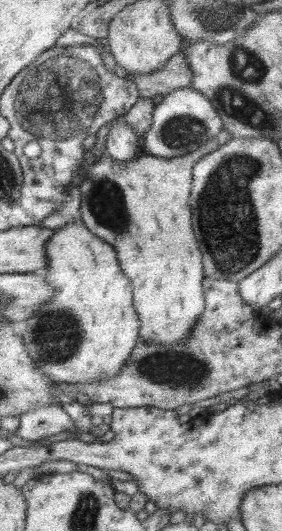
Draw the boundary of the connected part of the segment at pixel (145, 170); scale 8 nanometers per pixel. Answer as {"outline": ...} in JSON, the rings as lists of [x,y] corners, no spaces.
{"outline":[[[211,145],[201,146],[199,150],[177,158],[161,158],[142,151],[127,163],[104,155],[90,160],[83,169],[86,178],[79,186],[83,194],[82,219],[92,232],[115,248],[125,275],[133,279],[134,306],[142,323],[140,339],[150,344],[177,345],[189,335],[204,310],[201,255],[189,225],[187,197],[191,189],[191,167],[210,150]]]}

